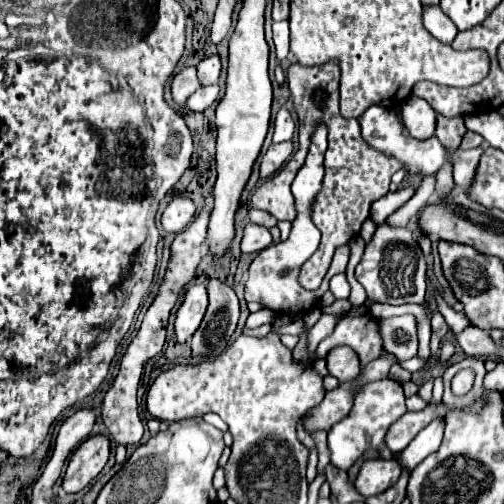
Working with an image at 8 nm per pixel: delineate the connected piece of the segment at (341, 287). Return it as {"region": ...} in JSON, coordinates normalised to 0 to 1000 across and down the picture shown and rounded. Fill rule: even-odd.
{"region":[[[685,544],[657,552],[657,579],[665,591],[692,591],[692,560],[685,556]]]}

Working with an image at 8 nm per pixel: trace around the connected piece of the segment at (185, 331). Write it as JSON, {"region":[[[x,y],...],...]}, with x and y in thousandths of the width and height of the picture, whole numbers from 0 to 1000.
{"region":[[[387,563],[375,567],[367,575],[363,599],[351,615],[351,631],[347,631],[347,663],[355,679],[371,679],[383,659],[395,651],[403,623],[411,611],[411,579],[403,563]]]}

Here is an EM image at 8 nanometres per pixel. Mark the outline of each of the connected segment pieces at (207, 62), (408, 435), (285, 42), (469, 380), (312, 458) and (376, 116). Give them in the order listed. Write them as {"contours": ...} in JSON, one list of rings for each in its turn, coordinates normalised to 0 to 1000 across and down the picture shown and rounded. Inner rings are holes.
{"contours":[[[[435,111],[407,115],[407,119],[399,119],[399,123],[391,127],[391,151],[395,151],[399,171],[431,167],[435,143],[438,143],[438,123],[435,123]]],[[[851,802],[835,817],[808,817],[808,821],[800,821],[784,841],[776,841],[776,849],[772,849],[768,865],[764,865],[768,889],[780,901],[796,897],[867,825],[883,825],[883,806],[879,802],[867,802],[867,806]]],[[[573,44],[542,48],[542,83],[550,95],[550,115],[562,119],[573,107]]],[[[923,730],[923,734],[907,738],[907,746],[899,750],[895,774],[899,774],[899,782],[907,782],[907,786],[923,786],[923,782],[938,770],[938,758],[942,758],[942,738],[931,734],[931,730]]],[[[617,891],[607,933],[607,948],[617,958],[629,944],[631,899],[627,891]]],[[[760,210],[728,214],[720,222],[720,230],[712,230],[712,246],[716,246],[720,274],[740,294],[752,294],[756,302],[792,313],[804,325],[804,333],[812,333],[815,349],[823,349],[823,345],[863,345],[883,321],[883,294],[871,286],[871,278],[863,270],[847,274],[847,278],[823,278],[823,274],[804,270],[800,266],[800,246],[792,242],[788,226],[772,214],[760,214]]]]}

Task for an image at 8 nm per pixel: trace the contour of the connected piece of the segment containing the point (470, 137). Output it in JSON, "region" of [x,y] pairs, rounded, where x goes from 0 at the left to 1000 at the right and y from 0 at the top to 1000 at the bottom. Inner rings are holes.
{"region":[[[927,258],[911,294],[915,294],[915,298],[931,298],[931,294],[946,294],[946,290],[954,290],[954,286],[958,286],[958,270],[946,266],[946,262]]]}

